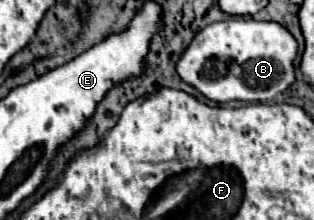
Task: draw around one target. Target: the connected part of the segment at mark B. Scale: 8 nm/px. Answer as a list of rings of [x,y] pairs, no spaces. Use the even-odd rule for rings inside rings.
[[[230,18],[214,22],[196,34],[188,50],[178,60],[178,74],[198,88],[208,100],[268,102],[294,84],[294,60],[298,42],[278,22],[258,22],[252,18]]]

